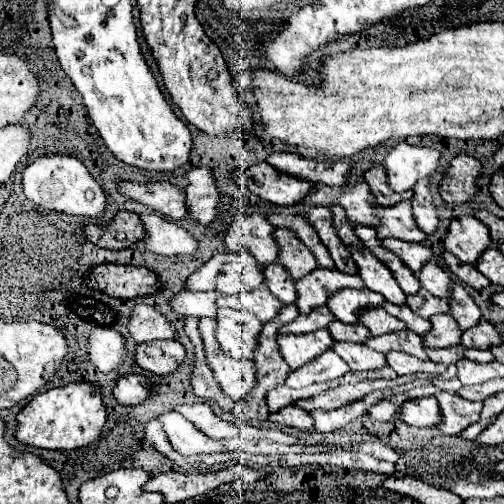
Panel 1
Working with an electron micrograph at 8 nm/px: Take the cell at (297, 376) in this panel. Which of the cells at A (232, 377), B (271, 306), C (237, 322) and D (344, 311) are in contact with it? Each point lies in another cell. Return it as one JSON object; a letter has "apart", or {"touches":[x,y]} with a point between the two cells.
{"A":"apart","B":"apart","C":"apart","D":"apart"}

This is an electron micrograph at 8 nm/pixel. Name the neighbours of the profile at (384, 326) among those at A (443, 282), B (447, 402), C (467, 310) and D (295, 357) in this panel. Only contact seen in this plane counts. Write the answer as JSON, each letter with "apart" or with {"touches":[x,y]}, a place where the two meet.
{"A":"apart","B":"apart","C":"apart","D":"apart"}

